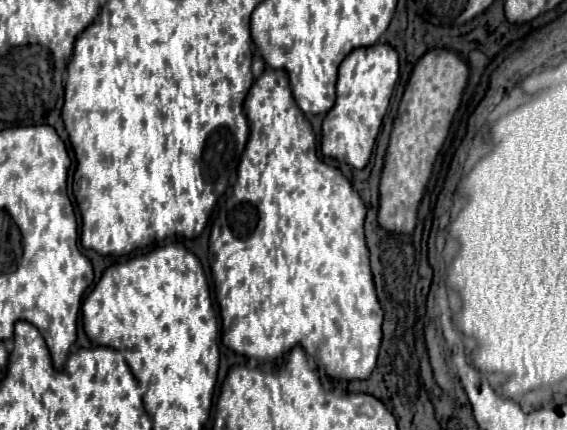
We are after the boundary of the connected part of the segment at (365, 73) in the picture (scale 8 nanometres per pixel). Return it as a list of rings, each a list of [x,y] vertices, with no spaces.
[[[386,42],[356,48],[342,60],[338,70],[336,104],[328,110],[322,122],[320,148],[324,156],[346,160],[354,168],[364,168],[368,164],[396,80],[398,80],[398,54]]]

